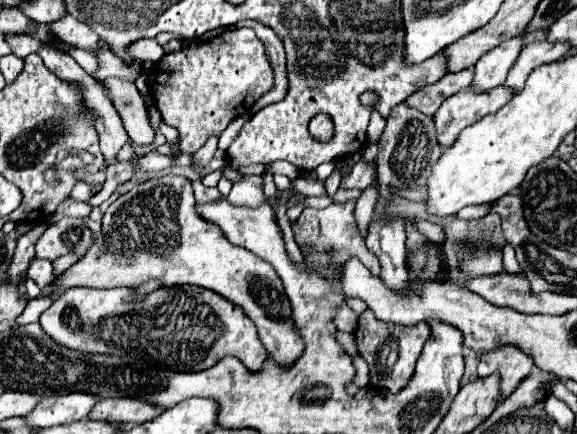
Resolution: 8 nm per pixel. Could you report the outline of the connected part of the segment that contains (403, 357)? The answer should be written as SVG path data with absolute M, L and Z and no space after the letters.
M366 309L358 317L358 329L356 329L354 337L358 343L360 357L370 367L370 387L388 389L390 393L400 393L402 387L406 387L410 377L414 375L416 359L422 351L422 345L430 337L430 327L426 323L416 323L412 327L382 323L382 321L376 321L376 317L372 315L370 309Z

